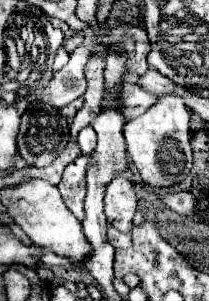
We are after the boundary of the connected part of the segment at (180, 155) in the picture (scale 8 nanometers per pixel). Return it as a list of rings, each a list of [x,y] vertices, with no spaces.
[[[160,95],[156,103],[136,119],[124,125],[126,149],[140,171],[144,183],[152,187],[176,187],[192,169],[190,149],[190,111],[186,109],[180,95]]]

